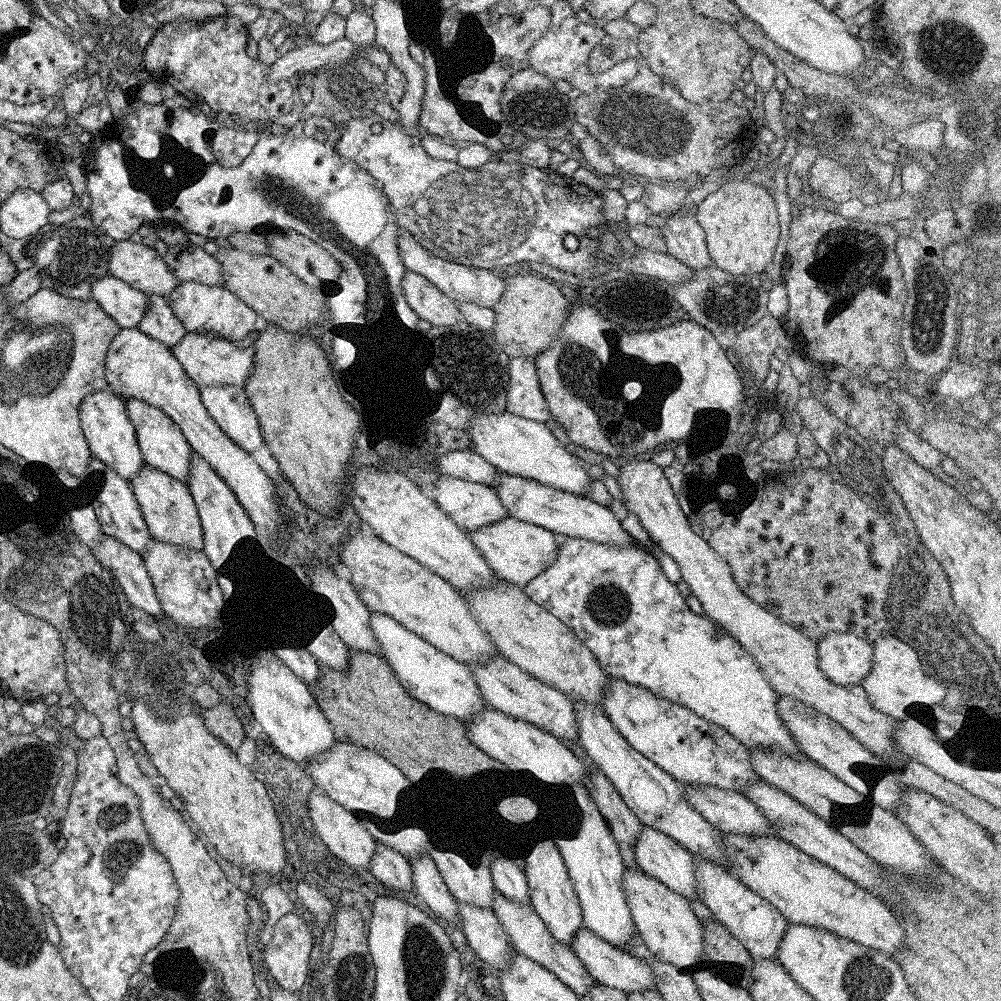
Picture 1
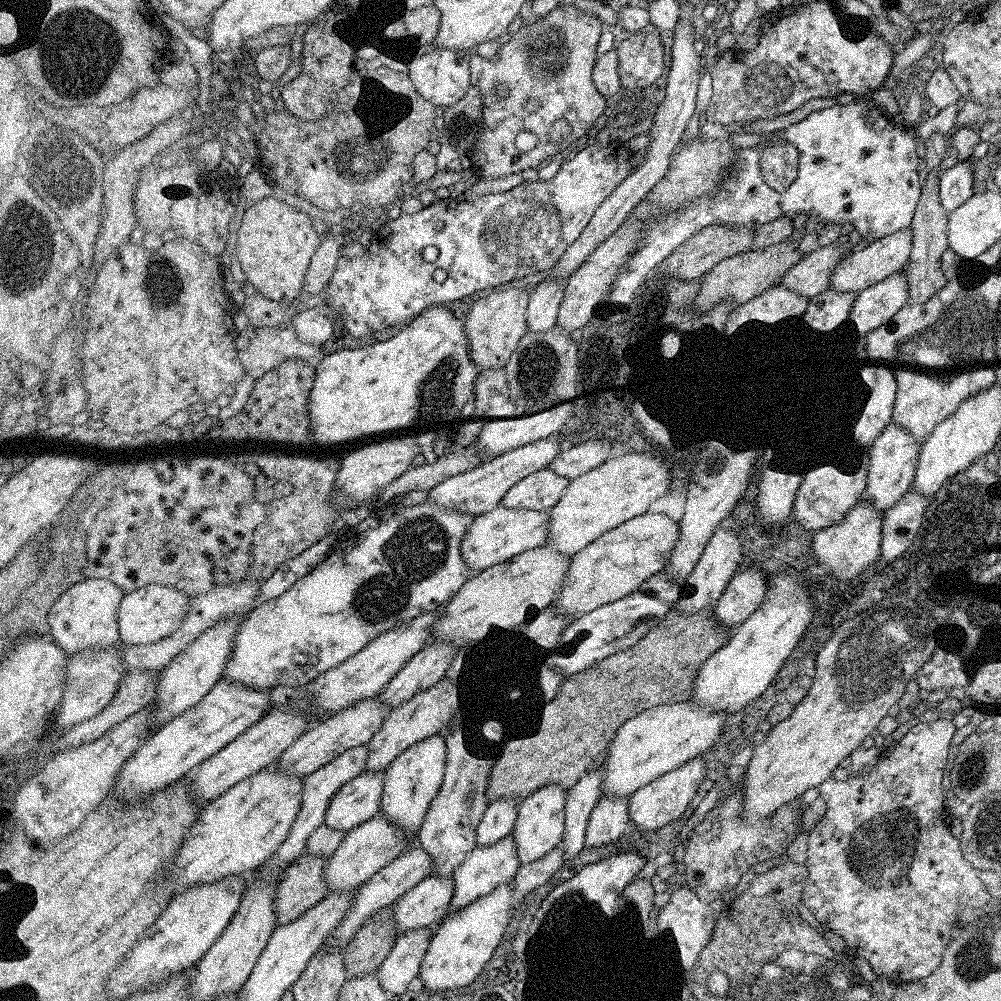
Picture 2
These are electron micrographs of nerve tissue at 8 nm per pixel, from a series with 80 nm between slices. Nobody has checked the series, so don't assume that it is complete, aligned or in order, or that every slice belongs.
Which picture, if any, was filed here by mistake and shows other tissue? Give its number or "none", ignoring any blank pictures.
none

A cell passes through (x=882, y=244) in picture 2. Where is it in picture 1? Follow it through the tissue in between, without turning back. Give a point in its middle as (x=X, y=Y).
(x=140, y=265)

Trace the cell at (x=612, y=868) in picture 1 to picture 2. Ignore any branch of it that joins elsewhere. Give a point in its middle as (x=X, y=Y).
(x=409, y=785)

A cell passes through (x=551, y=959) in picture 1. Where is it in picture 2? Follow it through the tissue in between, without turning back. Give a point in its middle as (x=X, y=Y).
(x=484, y=868)

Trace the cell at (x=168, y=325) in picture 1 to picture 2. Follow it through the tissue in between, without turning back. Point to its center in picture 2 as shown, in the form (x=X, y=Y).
(x=824, y=318)

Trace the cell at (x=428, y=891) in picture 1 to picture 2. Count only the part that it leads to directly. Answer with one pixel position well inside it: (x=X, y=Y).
(x=580, y=800)

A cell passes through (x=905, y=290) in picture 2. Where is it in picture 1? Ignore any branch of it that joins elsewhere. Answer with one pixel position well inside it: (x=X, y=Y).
(x=127, y=306)

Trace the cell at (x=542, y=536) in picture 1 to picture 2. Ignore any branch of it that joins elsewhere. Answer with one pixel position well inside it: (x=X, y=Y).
(x=501, y=533)

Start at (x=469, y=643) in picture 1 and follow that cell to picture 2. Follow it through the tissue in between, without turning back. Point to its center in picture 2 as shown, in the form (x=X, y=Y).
(x=614, y=563)

